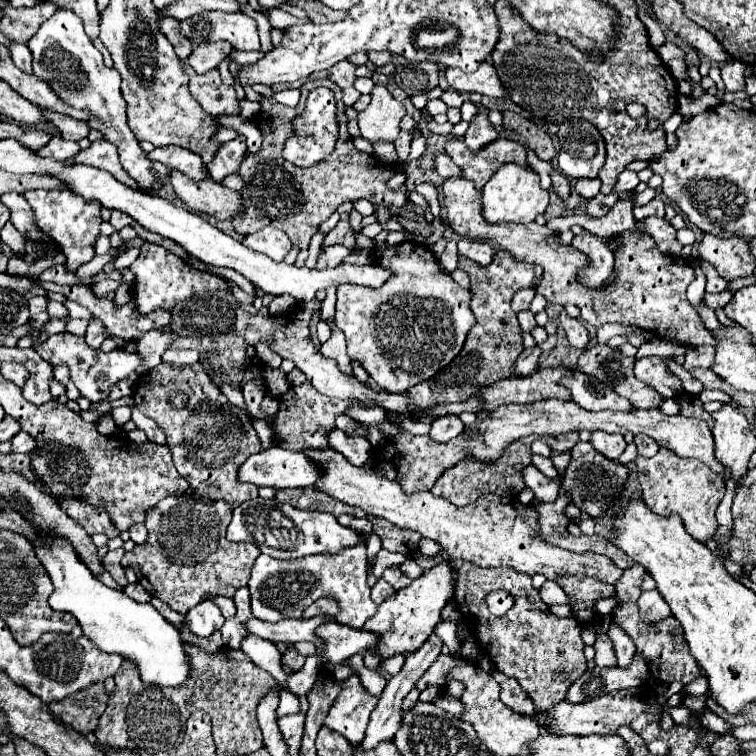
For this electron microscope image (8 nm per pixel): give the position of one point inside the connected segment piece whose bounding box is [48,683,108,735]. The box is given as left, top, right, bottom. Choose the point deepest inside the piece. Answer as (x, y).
(81, 711)

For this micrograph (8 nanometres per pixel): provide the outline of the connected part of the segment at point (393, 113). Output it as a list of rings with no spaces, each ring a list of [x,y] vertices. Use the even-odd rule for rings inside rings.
[[[386,87],[372,89],[370,105],[358,115],[360,135],[370,143],[384,139],[394,141],[400,133],[400,121],[406,115],[406,109],[400,101],[396,101]]]

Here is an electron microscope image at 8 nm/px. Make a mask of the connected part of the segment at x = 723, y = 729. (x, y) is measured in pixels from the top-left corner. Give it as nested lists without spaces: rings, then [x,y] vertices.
[[[708,710],[704,711],[700,715],[699,721],[702,726],[718,734],[731,733],[733,728],[733,726],[731,726],[729,723],[725,722],[722,718]]]

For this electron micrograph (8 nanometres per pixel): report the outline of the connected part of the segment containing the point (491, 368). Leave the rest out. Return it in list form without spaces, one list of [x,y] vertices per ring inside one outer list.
[[[498,251],[494,261],[486,267],[476,265],[474,261],[468,261],[466,257],[460,257],[458,267],[468,271],[468,275],[472,279],[470,307],[476,315],[476,325],[470,329],[464,349],[460,351],[460,357],[456,357],[446,369],[442,369],[430,381],[418,383],[416,387],[408,389],[412,407],[416,407],[420,411],[430,409],[432,405],[466,401],[472,395],[478,395],[484,385],[490,385],[500,379],[508,379],[508,377],[516,375],[512,367],[514,367],[518,355],[524,351],[524,345],[522,345],[522,335],[520,335],[522,329],[518,325],[516,313],[510,307],[510,301],[518,289],[530,287],[530,283],[534,279],[541,279],[543,275],[543,270],[539,265],[517,260],[508,251]]]

